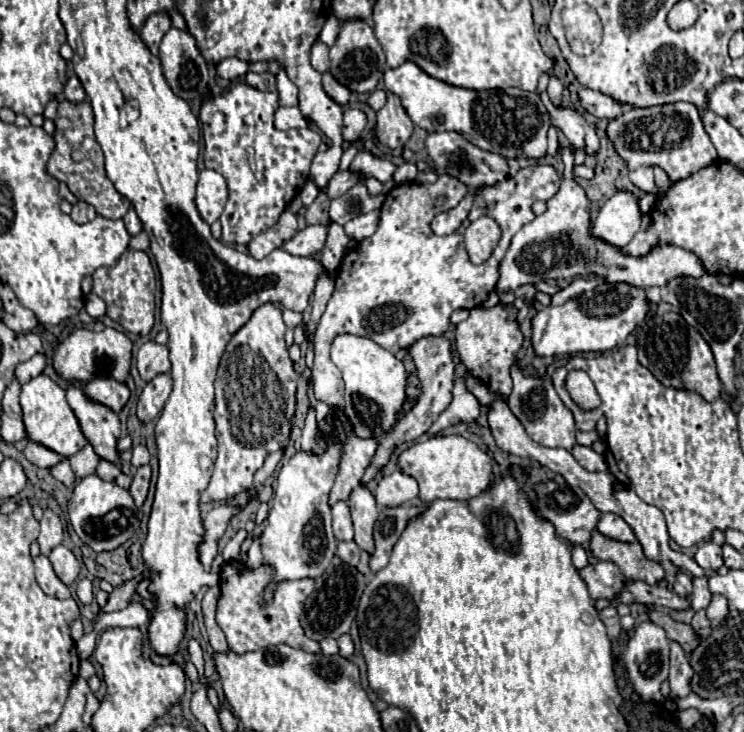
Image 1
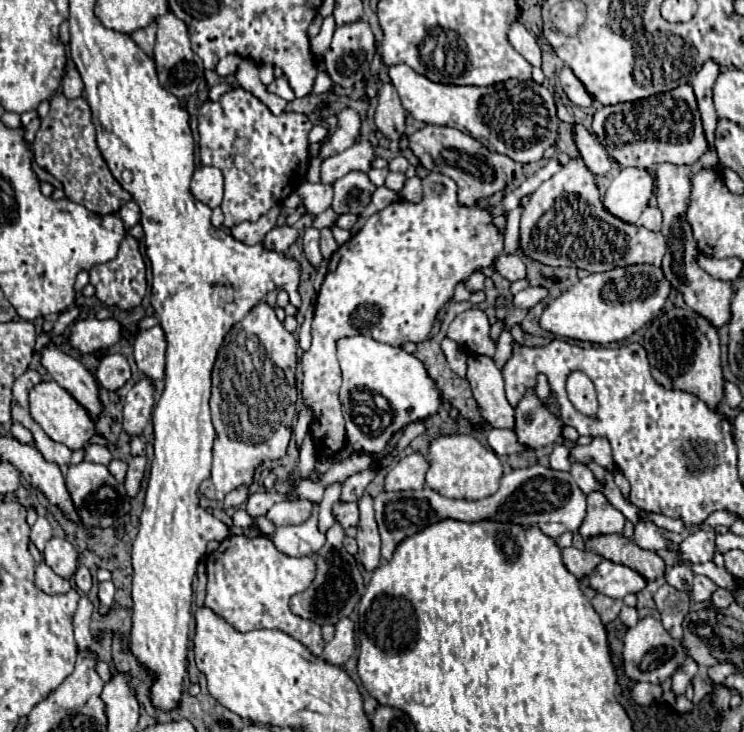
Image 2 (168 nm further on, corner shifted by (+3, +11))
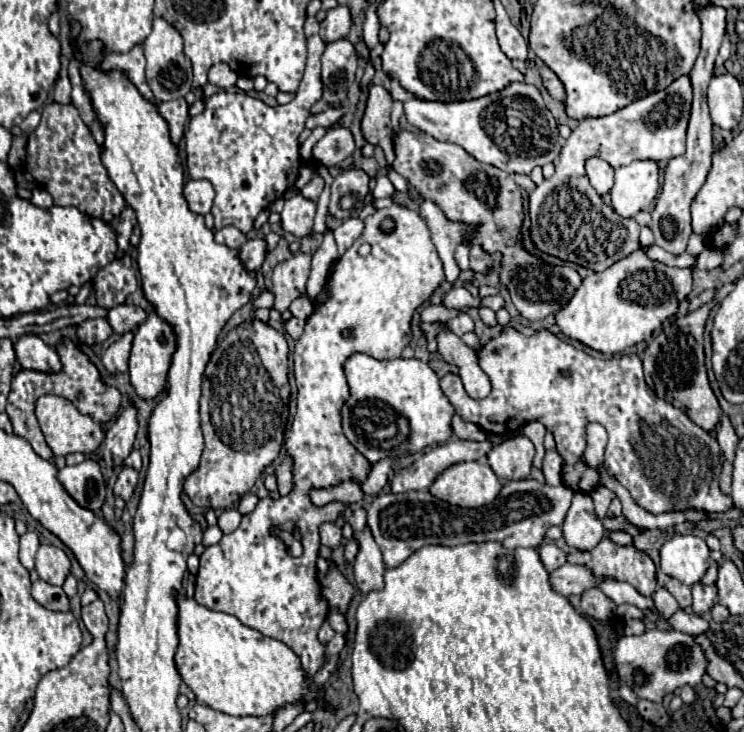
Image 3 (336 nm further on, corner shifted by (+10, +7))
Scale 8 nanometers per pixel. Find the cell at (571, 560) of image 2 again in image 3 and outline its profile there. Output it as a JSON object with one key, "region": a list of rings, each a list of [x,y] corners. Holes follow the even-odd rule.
{"region":[[[543,543],[539,547],[539,555],[541,555],[541,561],[547,571],[555,571],[567,563],[567,553],[561,551],[555,543]]]}

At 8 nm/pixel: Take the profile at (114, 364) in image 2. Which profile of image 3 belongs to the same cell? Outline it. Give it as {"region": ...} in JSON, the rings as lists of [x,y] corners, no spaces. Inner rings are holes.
{"region":[[[133,331],[125,333],[119,341],[109,345],[109,349],[101,355],[103,367],[115,375],[115,373],[125,373],[127,371],[127,361],[129,361],[129,351],[131,351],[131,341],[133,341]]]}

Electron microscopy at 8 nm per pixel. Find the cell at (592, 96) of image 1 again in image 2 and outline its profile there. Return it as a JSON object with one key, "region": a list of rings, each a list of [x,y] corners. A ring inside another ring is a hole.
{"region":[[[562,67],[562,71],[560,71],[560,85],[562,85],[566,97],[574,105],[578,105],[578,107],[590,107],[594,103],[594,99],[586,93],[584,85],[576,79],[576,75],[572,73],[570,67]]]}

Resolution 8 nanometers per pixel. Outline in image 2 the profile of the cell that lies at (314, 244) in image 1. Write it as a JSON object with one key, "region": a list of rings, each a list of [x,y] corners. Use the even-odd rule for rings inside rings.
{"region":[[[286,225],[274,227],[272,231],[266,233],[262,245],[264,245],[264,249],[272,249],[272,251],[276,249],[278,253],[284,253],[296,241],[296,237],[298,237],[298,233],[292,227],[286,227]]]}

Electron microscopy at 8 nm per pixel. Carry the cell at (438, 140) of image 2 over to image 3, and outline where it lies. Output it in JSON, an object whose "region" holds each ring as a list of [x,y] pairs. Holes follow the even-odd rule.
{"region":[[[401,131],[395,137],[395,161],[393,169],[401,173],[425,199],[431,199],[451,221],[463,221],[469,225],[483,225],[475,229],[475,237],[467,243],[479,243],[489,253],[501,253],[499,275],[509,287],[511,299],[519,313],[529,319],[543,319],[557,313],[569,297],[573,297],[577,285],[581,283],[579,273],[569,267],[551,267],[541,259],[525,253],[521,247],[521,221],[523,221],[523,197],[509,173],[485,165],[471,157],[463,147],[437,141],[423,131]]]}

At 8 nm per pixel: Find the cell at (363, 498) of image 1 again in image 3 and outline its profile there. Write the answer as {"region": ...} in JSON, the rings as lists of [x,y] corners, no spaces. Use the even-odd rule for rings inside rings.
{"region":[[[365,527],[363,531],[355,531],[355,541],[359,545],[359,553],[353,563],[357,587],[361,589],[361,593],[369,593],[369,589],[381,589],[385,563],[369,527]]]}

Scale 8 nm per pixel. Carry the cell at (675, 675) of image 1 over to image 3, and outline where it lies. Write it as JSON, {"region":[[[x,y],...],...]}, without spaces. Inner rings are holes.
{"region":[[[657,589],[657,591],[653,593],[653,601],[655,601],[655,609],[659,611],[659,615],[661,615],[665,621],[669,621],[669,617],[679,611],[677,599],[675,599],[667,589]]]}

